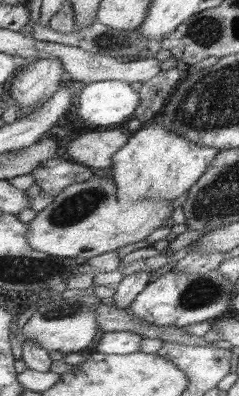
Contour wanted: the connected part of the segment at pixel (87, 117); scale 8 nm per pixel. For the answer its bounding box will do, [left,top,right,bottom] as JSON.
[65,80,141,128]

